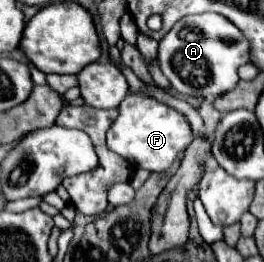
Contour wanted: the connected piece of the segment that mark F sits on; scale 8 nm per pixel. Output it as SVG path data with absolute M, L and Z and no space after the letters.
M127 94L119 106L119 116L107 132L107 146L127 162L147 172L165 172L175 162L177 154L193 142L193 132L187 118L175 108L145 96Z

